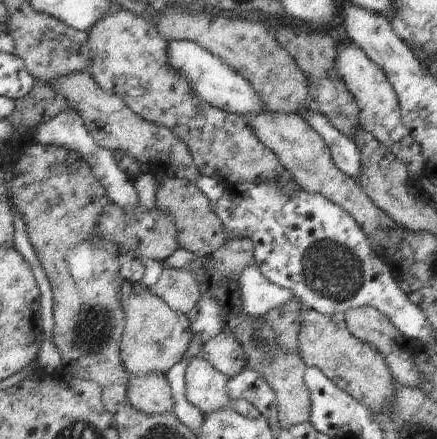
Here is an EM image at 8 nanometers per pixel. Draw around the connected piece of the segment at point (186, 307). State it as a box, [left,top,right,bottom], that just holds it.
[150,267,202,315]

